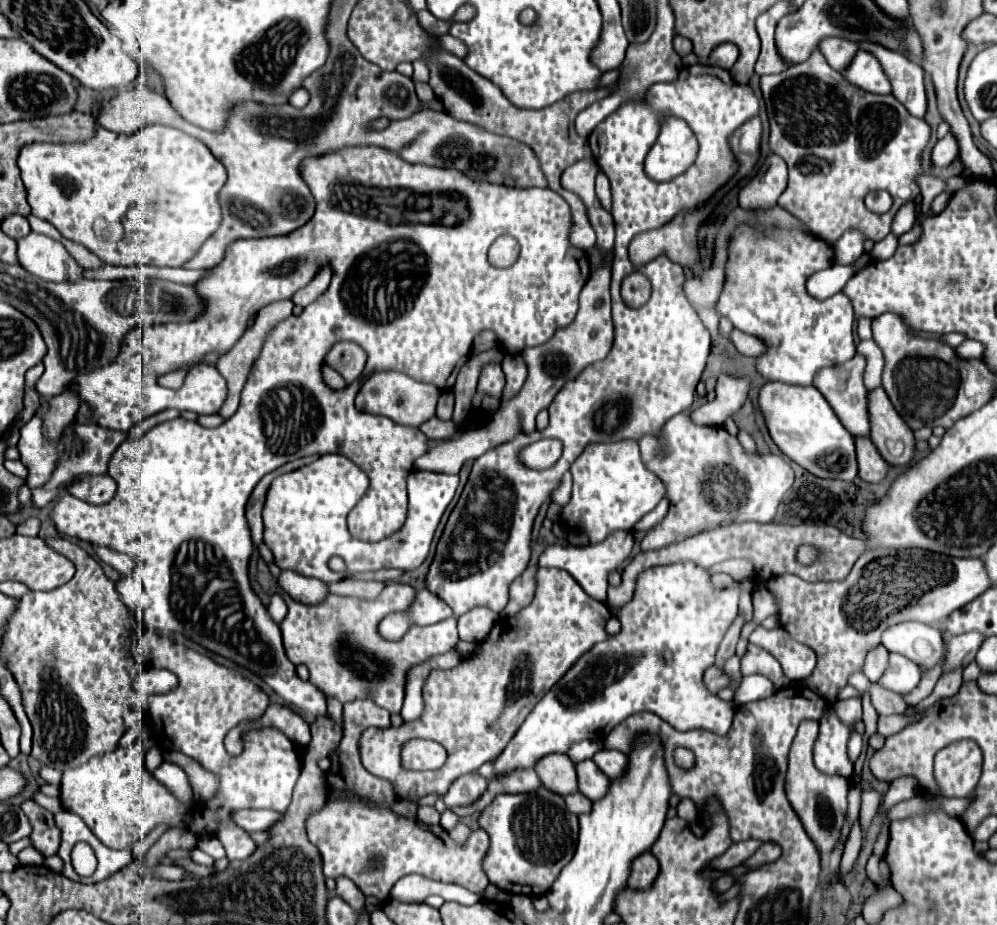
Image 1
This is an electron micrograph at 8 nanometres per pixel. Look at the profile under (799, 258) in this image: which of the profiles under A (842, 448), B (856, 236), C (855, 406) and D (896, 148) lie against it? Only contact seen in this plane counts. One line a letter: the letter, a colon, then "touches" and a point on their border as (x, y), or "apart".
A: touches (789, 383)
B: touches (832, 252)
C: touches (831, 367)
D: touches (820, 237)

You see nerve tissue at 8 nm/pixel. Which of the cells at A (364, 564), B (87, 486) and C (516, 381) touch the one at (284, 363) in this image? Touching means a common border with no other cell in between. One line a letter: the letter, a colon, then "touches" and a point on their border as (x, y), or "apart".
A: touches (365, 493)
B: touches (96, 503)
C: touches (511, 355)

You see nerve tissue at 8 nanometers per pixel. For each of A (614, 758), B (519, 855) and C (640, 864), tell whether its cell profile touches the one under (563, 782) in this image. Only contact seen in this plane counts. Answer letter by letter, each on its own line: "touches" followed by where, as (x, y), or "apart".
A: apart
B: touches (552, 791)
C: apart

